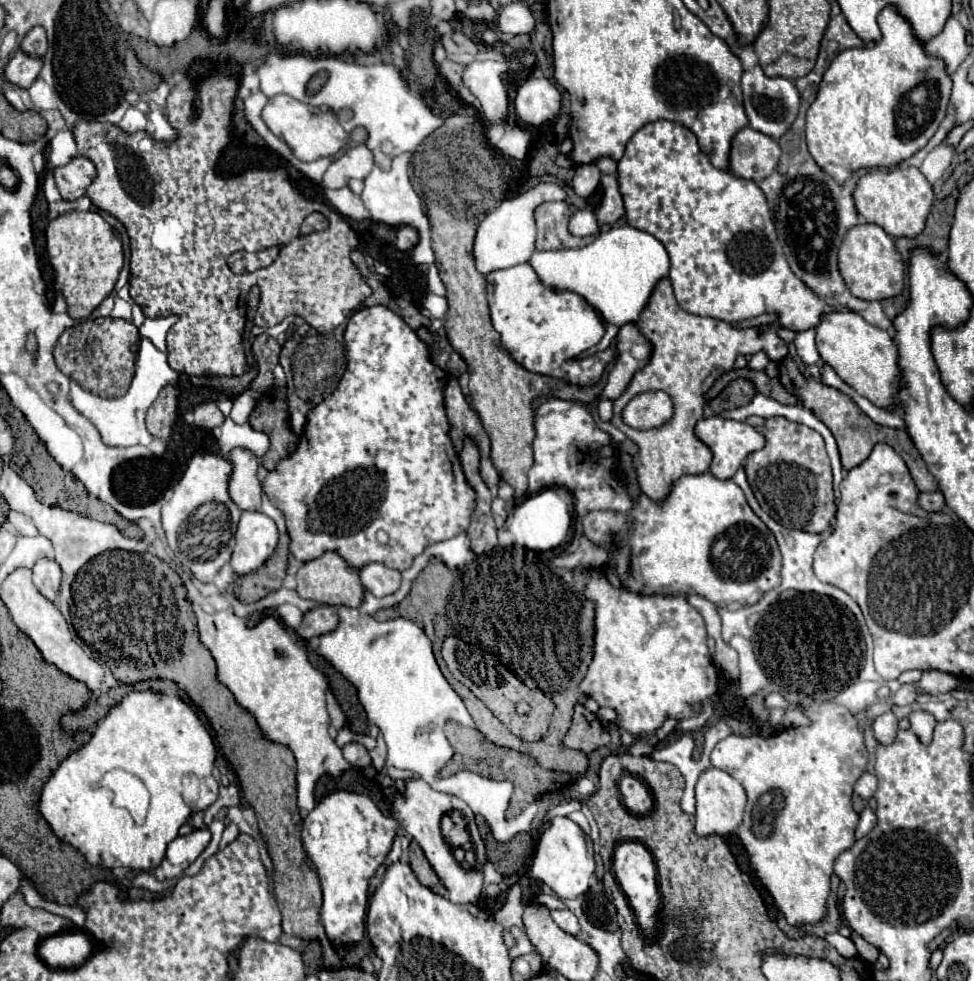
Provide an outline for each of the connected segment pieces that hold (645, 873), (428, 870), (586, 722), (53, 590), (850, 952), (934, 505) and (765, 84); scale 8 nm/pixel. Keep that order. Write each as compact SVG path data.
M624 841L616 847L614 851L614 873L616 879L630 899L630 905L638 917L638 923L646 935L652 935L656 931L656 913L660 907L660 893L658 893L658 883L656 883L656 865L650 855L650 851L636 841Z
M412 841L412 843L410 843L408 855L410 855L410 867L412 867L414 875L418 877L418 881L420 881L422 885L430 887L436 895L446 897L446 895L448 895L448 891L446 891L446 889L444 889L444 885L440 883L438 875L434 873L434 869L430 867L430 863L426 861L426 857L424 857L424 853L422 853L422 849L418 847L418 843L416 843L416 841Z
M576 705L572 725L562 743L570 749L578 749L588 755L588 753L596 751L598 747L608 745L610 735L602 729L602 725L594 713L584 709L584 705Z
M40 559L34 569L34 585L38 587L38 591L48 599L48 601L54 601L56 595L58 595L58 587L60 587L60 577L62 577L62 571L60 571L60 565L52 559Z
M828 935L826 937L826 941L832 945L832 947L836 947L836 951L842 955L842 957L846 957L846 959L850 959L850 957L856 957L858 955L858 951L856 951L856 947L854 947L854 943L850 941L850 939L846 939L846 937L842 937L842 935Z
M934 491L934 493L920 493L918 497L918 505L928 511L928 513L936 513L944 507L944 495L940 491Z
M756 65L750 71L744 71L742 75L742 93L744 93L744 109L750 121L750 127L772 137L772 139L780 139L790 125L794 123L796 115L798 115L798 107L800 107L800 99L796 99L796 87L790 79L784 77L766 77L760 69L760 65Z

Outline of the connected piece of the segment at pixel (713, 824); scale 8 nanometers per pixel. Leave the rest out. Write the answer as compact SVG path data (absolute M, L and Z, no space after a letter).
M714 767L708 769L696 783L696 833L702 837L734 835L742 823L744 807L746 807L744 787L728 773Z

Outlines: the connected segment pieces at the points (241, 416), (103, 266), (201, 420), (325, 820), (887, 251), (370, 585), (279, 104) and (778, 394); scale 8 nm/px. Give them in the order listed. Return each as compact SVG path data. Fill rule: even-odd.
M248 389L246 393L238 395L238 397L234 399L234 407L232 407L230 419L232 419L234 423L238 423L238 425L246 423L246 421L248 421L248 415L250 415L252 409L254 409L254 403L256 403L256 393L254 393L254 391Z
M70 211L62 213L54 221L48 223L46 227L46 249L48 249L48 259L50 265L56 273L56 283L60 285L60 291L68 303L68 315L72 319L86 319L114 289L114 283L118 279L118 273L124 265L124 253L122 253L122 243L114 235L112 227L100 217L96 211Z
M202 403L194 409L194 423L202 429L214 429L224 423L224 415L216 407L216 403Z
M336 791L322 799L306 817L304 821L304 831L302 831L302 843L304 849L314 863L320 883L322 883L322 925L326 929L326 935L334 947L346 947L362 941L364 931L366 931L366 909L368 909L368 881L376 873L376 869L384 863L386 855L390 853L392 841L396 833L402 831L400 823L394 817L386 817L376 803L368 795L358 795L358 793L348 793L348 791ZM312 823L322 825L322 835L316 839L310 835L308 827Z
M860 225L848 231L838 253L838 267L850 293L864 301L882 301L902 293L904 289L904 261L896 243L878 225Z
M370 563L370 565L362 567L358 573L362 579L362 585L376 597L386 597L386 595L396 593L402 583L400 571L390 569L382 563Z
M274 95L268 101L268 105L264 107L262 119L276 137L286 141L286 145L292 149L294 157L298 157L302 161L316 161L320 157L334 157L348 143L348 133L342 129L342 125L338 123L338 119L332 111L310 107L306 103L300 103L292 97L288 97L288 95Z
M750 367L732 369L732 371L724 373L722 377L718 377L716 383L704 393L704 399L706 399L706 401L712 399L716 393L720 393L720 389L722 389L724 385L728 385L730 381L734 381L736 377L750 379L750 381L754 383L754 387L756 387L760 393L764 393L766 397L772 397L772 399L776 399L776 401L780 401L780 403L786 403L786 405L796 405L796 403L798 403L798 399L796 399L792 393L788 393L788 391L782 387L782 383L780 383L778 379L770 379L764 371L754 371L754 369L750 369Z

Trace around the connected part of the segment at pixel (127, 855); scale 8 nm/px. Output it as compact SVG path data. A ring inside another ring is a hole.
M132 691L128 693L120 705L112 707L106 719L102 719L92 735L92 739L78 751L70 753L58 769L50 775L50 779L42 787L40 795L40 813L52 827L52 831L66 843L74 845L92 865L104 867L128 867L128 869L156 869L164 859L166 847L170 841L178 837L178 829L192 817L194 811L208 809L218 799L218 781L212 777L212 767L216 759L216 747L194 713L190 705L186 705L178 697L170 697L154 691ZM112 769L124 769L138 775L150 791L150 811L144 825L136 825L126 809L112 807L110 799L100 799L98 789L94 793L94 785L104 777L104 773ZM194 785L196 791L190 795L186 789Z

